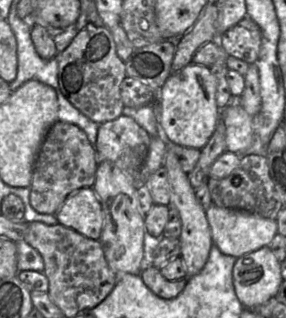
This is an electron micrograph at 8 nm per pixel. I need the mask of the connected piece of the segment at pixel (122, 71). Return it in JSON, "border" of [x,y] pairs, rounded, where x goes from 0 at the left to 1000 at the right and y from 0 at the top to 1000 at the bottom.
{"border":[[[367,82],[315,97],[280,94],[241,145],[206,167],[199,189],[210,283],[269,346],[339,390],[392,381],[427,362],[434,327],[420,299],[420,270],[444,239],[437,195],[413,179],[399,119]]]}

